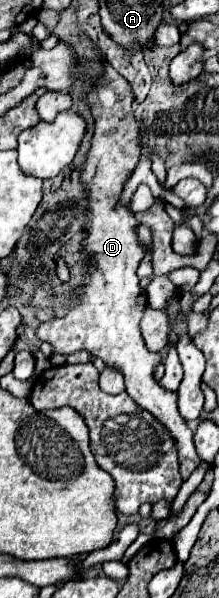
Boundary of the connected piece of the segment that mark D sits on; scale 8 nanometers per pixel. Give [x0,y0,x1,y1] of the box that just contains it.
[37,55,199,479]

